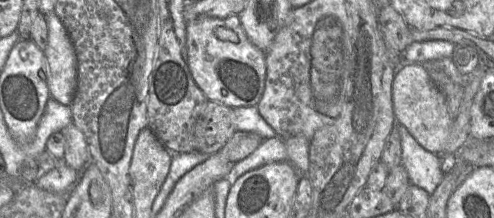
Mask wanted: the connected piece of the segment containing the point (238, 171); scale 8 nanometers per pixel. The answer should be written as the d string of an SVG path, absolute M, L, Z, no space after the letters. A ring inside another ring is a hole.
M278 136L263 140L261 144L246 158L233 164L226 178L233 184L243 174L265 164L287 161L288 154L284 140Z

